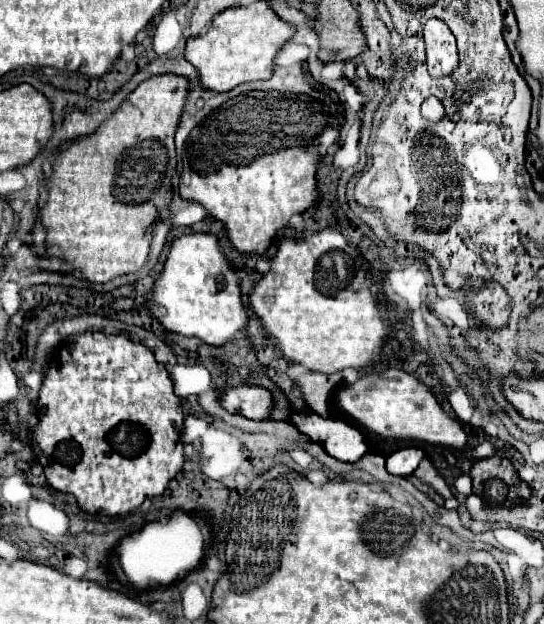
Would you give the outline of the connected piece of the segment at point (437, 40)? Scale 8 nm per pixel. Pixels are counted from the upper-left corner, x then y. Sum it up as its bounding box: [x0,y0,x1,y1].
[423,20,459,78]

